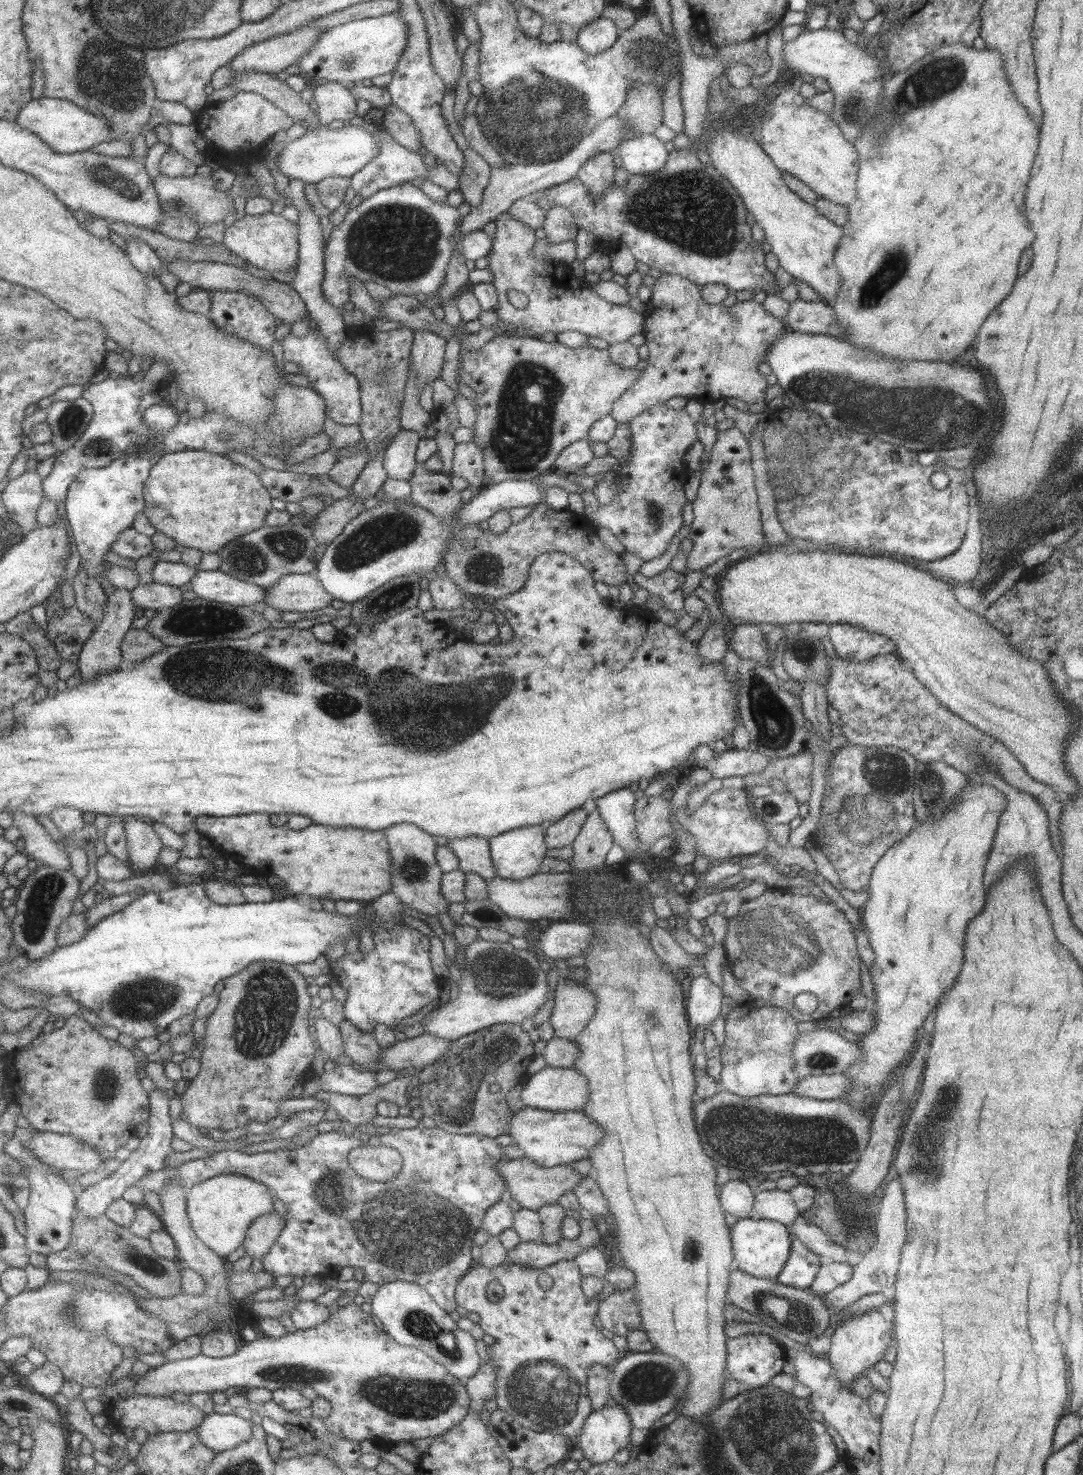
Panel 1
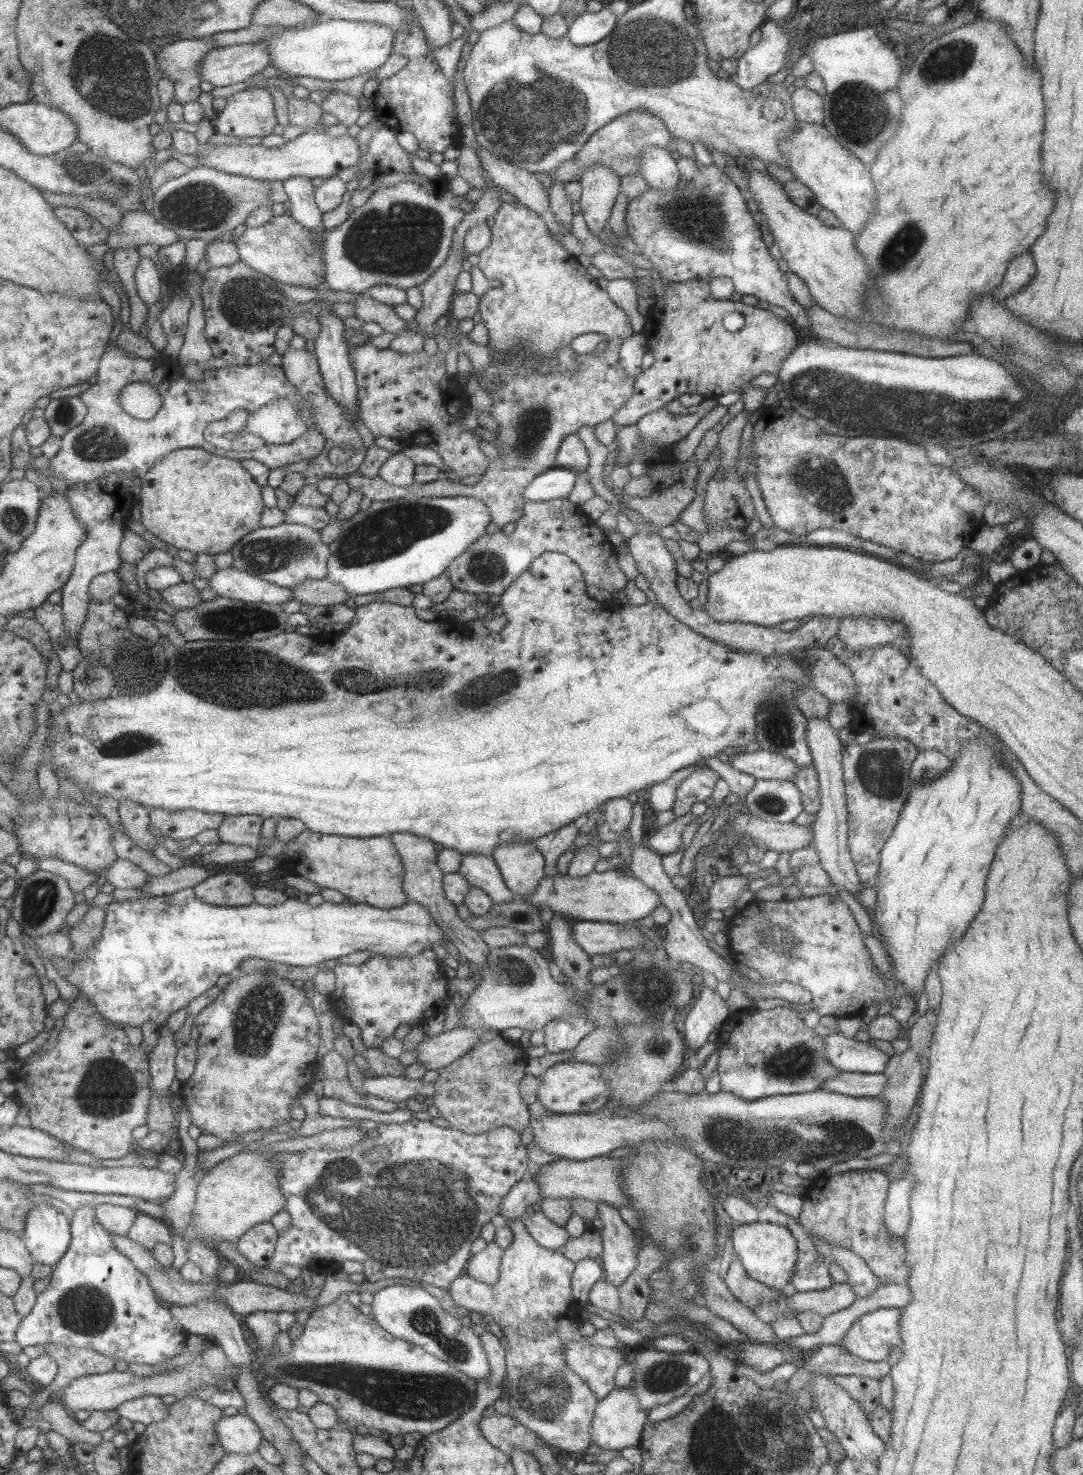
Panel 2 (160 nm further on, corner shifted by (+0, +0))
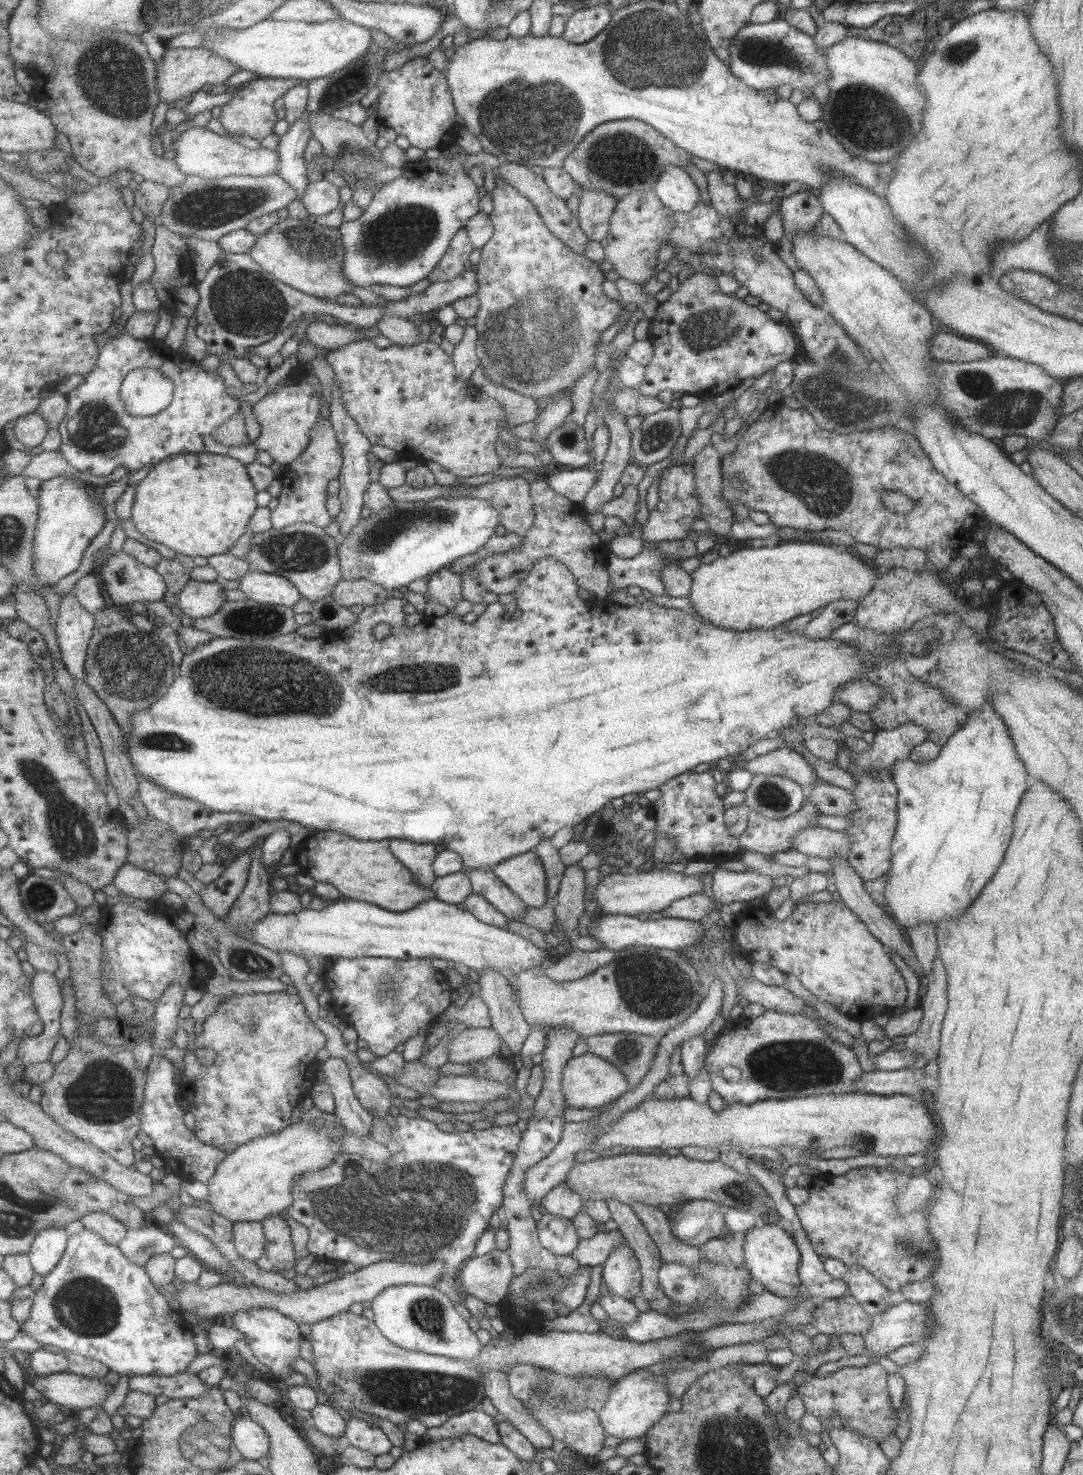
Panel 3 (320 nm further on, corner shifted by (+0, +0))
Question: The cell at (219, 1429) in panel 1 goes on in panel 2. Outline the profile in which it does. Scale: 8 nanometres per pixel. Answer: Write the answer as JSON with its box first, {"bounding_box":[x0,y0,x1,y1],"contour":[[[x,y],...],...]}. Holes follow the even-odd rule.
{"bounding_box":[218,1411,264,1454],"contour":[[[244,1411],[224,1416],[218,1422],[218,1435],[229,1453],[253,1454],[259,1450],[264,1434],[257,1422]]]}

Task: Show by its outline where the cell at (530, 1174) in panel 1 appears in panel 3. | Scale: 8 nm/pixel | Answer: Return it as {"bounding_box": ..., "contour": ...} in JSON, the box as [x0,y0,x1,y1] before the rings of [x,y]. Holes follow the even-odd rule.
{"bounding_box":[564,1152,764,1211],"contour":[[[666,1152],[661,1155],[653,1154],[633,1154],[623,1153],[610,1157],[599,1157],[593,1161],[576,1163],[570,1172],[564,1177],[564,1183],[580,1194],[581,1198],[617,1199],[630,1206],[631,1201],[642,1202],[644,1205],[660,1207],[661,1205],[675,1205],[677,1201],[690,1201],[697,1199],[709,1199],[726,1208],[736,1208],[737,1210],[750,1211],[749,1206],[755,1206],[755,1198],[761,1196],[764,1190],[747,1172],[739,1173],[731,1166],[725,1165],[718,1160],[699,1161],[679,1153],[669,1156]]]}

